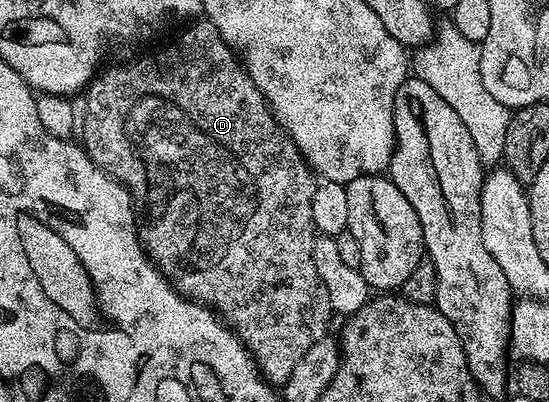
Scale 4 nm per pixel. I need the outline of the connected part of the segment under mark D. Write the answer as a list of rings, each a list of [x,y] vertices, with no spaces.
[[[207,18],[189,23],[184,30],[169,48],[164,48],[153,56],[144,56],[141,60],[132,60],[129,64],[120,64],[117,68],[105,67],[93,79],[86,89],[88,97],[84,100],[84,108],[82,104],[82,147],[103,172],[114,177],[132,193],[138,209],[138,239],[147,259],[159,268],[168,283],[181,296],[211,308],[225,325],[236,333],[240,343],[252,353],[252,359],[256,361],[263,379],[273,386],[280,386],[288,379],[292,367],[299,362],[302,354],[306,354],[310,346],[329,335],[328,319],[333,319],[334,316],[330,306],[330,294],[326,294],[326,286],[322,286],[322,278],[318,278],[318,270],[312,257],[312,246],[316,242],[318,231],[312,222],[314,211],[311,203],[318,184],[316,180],[312,181],[313,173],[307,163],[299,159],[291,160],[284,153],[284,148],[280,145],[282,129],[276,123],[272,109],[242,67],[237,53],[224,41],[222,34],[218,34],[218,30]]]

